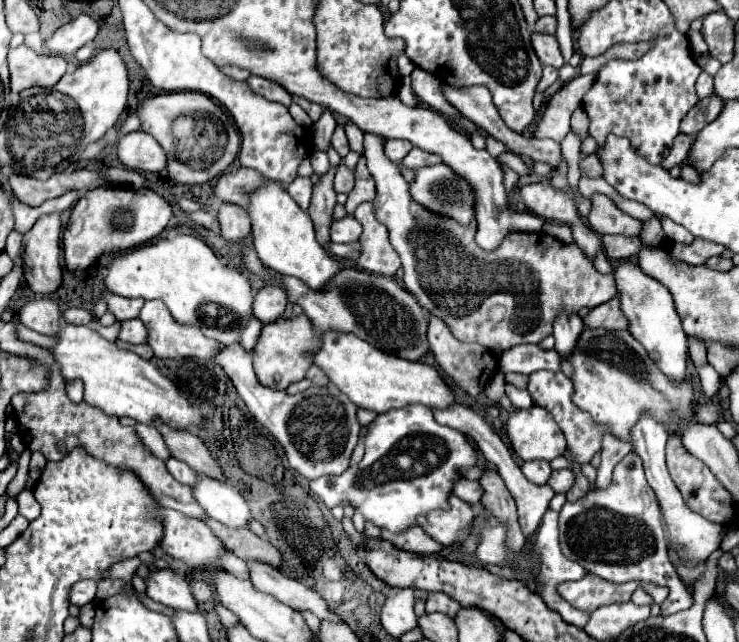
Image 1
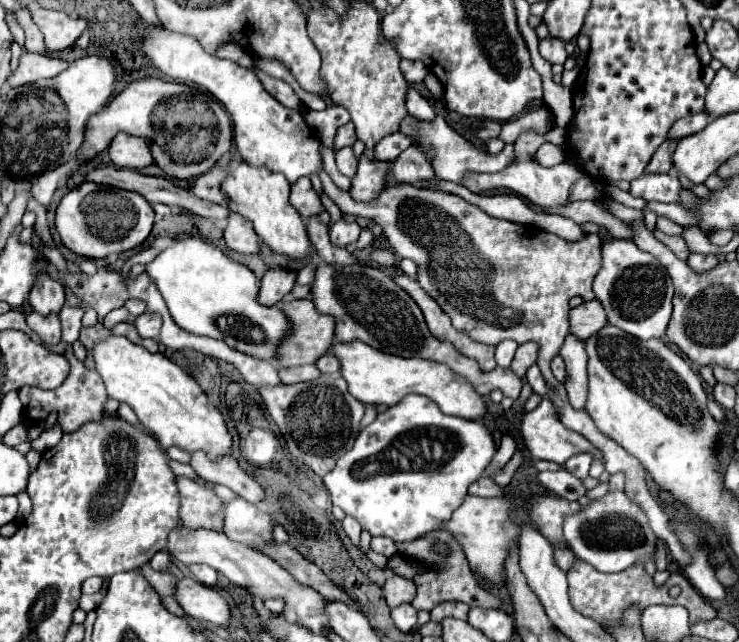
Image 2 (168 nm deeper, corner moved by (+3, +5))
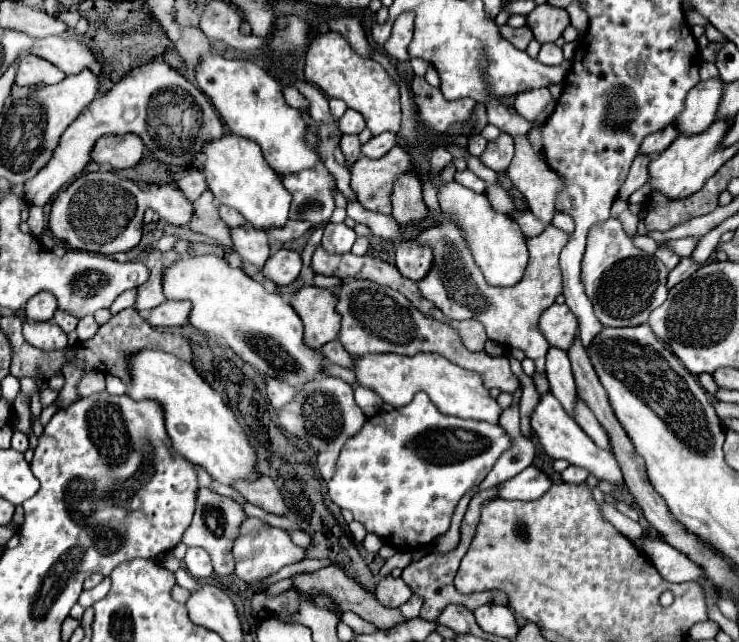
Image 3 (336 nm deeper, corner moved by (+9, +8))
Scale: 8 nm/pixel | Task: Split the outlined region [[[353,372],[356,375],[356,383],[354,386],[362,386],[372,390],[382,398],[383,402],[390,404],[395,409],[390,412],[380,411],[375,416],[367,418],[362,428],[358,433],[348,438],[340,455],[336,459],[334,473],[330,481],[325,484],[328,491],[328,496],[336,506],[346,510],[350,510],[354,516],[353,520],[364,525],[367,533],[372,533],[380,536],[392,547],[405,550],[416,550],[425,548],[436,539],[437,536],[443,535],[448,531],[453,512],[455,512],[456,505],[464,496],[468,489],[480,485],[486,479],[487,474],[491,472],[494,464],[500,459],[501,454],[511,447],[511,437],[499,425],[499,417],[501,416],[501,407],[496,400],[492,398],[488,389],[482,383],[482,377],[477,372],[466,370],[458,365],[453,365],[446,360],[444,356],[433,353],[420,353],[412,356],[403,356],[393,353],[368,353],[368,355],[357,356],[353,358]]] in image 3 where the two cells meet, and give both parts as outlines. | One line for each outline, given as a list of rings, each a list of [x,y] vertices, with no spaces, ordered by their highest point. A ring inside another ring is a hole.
[[[368,353],[353,359],[353,372],[356,375],[354,386],[372,390],[384,403],[394,408],[405,406],[413,400],[416,393],[425,392],[436,408],[446,415],[499,424],[499,417],[503,411],[484,387],[482,377],[477,372],[453,365],[440,354],[420,353],[403,356],[393,353]]]
[[[419,392],[416,393],[413,400],[405,404],[405,406],[395,408],[394,410],[390,410],[390,412],[380,411],[378,414],[375,414],[375,416],[367,418],[362,428],[360,428],[360,431],[348,438],[344,444],[340,455],[336,459],[333,476],[331,476],[330,481],[325,484],[325,488],[328,491],[327,494],[330,500],[332,500],[336,506],[339,506],[339,508],[350,510],[354,516],[353,520],[364,525],[367,533],[380,536],[380,538],[391,544],[392,547],[397,547],[398,550],[416,550],[428,547],[437,536],[443,535],[448,531],[453,512],[455,512],[459,500],[468,489],[475,487],[475,485],[480,485],[480,483],[486,479],[487,474],[491,472],[492,467],[494,467],[494,464],[500,459],[501,454],[510,447],[511,437],[508,436],[508,433],[506,433],[499,424],[446,415],[436,408],[435,404],[430,400],[430,397],[428,397],[428,394]]]

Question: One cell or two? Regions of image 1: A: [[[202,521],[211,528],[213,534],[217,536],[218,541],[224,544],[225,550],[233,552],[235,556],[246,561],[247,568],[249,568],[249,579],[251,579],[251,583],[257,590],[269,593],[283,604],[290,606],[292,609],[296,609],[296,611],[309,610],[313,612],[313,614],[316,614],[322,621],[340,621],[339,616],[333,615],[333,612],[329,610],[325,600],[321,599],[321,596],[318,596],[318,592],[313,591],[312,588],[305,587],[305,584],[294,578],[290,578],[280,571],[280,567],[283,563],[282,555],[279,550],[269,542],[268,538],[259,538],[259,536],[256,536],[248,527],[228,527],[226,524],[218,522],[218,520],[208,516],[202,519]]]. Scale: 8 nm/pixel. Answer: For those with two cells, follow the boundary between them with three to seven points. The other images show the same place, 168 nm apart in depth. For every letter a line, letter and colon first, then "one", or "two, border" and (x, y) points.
A: two, border (245, 560), (260, 560), (279, 569)

